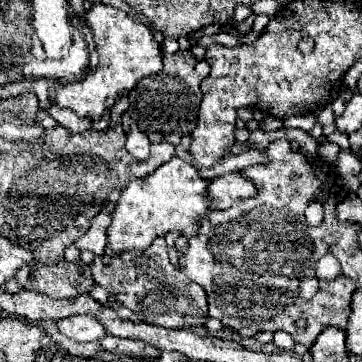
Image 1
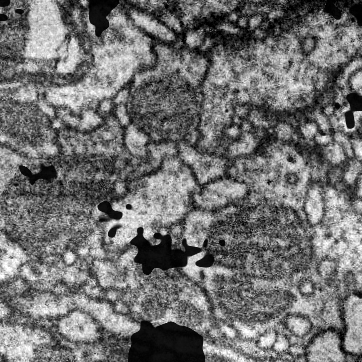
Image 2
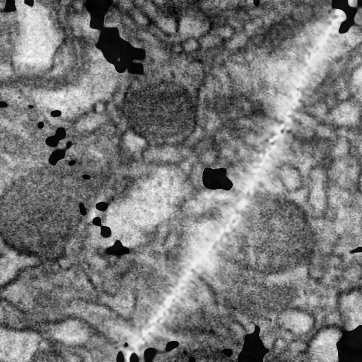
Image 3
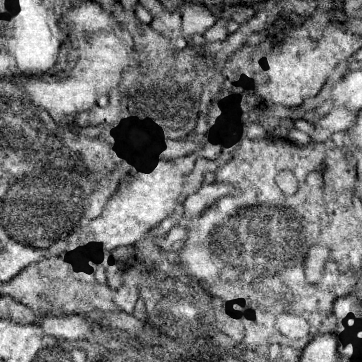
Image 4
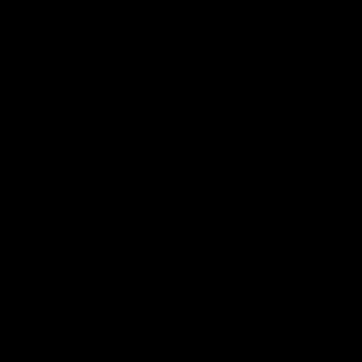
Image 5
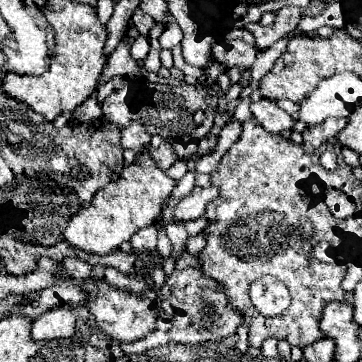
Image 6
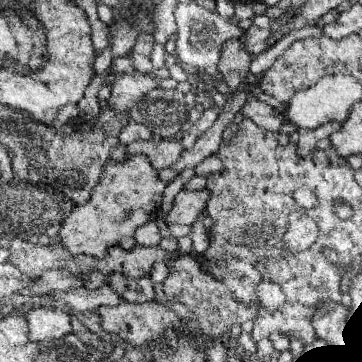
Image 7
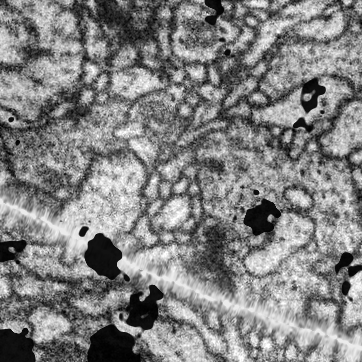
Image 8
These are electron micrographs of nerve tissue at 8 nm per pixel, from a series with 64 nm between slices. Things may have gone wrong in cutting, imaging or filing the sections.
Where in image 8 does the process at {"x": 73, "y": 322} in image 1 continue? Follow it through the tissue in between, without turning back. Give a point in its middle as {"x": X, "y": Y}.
{"x": 49, "y": 327}

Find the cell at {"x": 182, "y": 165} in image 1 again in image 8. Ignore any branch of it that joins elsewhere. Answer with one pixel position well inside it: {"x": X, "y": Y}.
{"x": 110, "y": 201}

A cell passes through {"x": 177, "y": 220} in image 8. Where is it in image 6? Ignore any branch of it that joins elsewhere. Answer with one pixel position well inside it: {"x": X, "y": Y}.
{"x": 192, "y": 208}

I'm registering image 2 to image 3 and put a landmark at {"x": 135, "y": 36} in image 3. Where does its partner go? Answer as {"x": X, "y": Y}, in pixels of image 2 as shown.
{"x": 139, "y": 31}

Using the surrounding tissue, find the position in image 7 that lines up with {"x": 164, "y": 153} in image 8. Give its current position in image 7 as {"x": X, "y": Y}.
{"x": 169, "y": 155}

